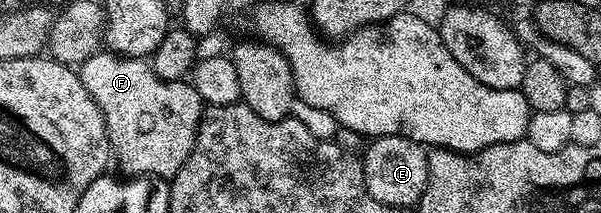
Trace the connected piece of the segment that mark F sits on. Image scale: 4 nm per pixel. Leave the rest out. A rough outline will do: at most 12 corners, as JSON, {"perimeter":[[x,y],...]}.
{"perimeter":[[148,58],[80,63],[129,177],[172,180],[203,104]]}

